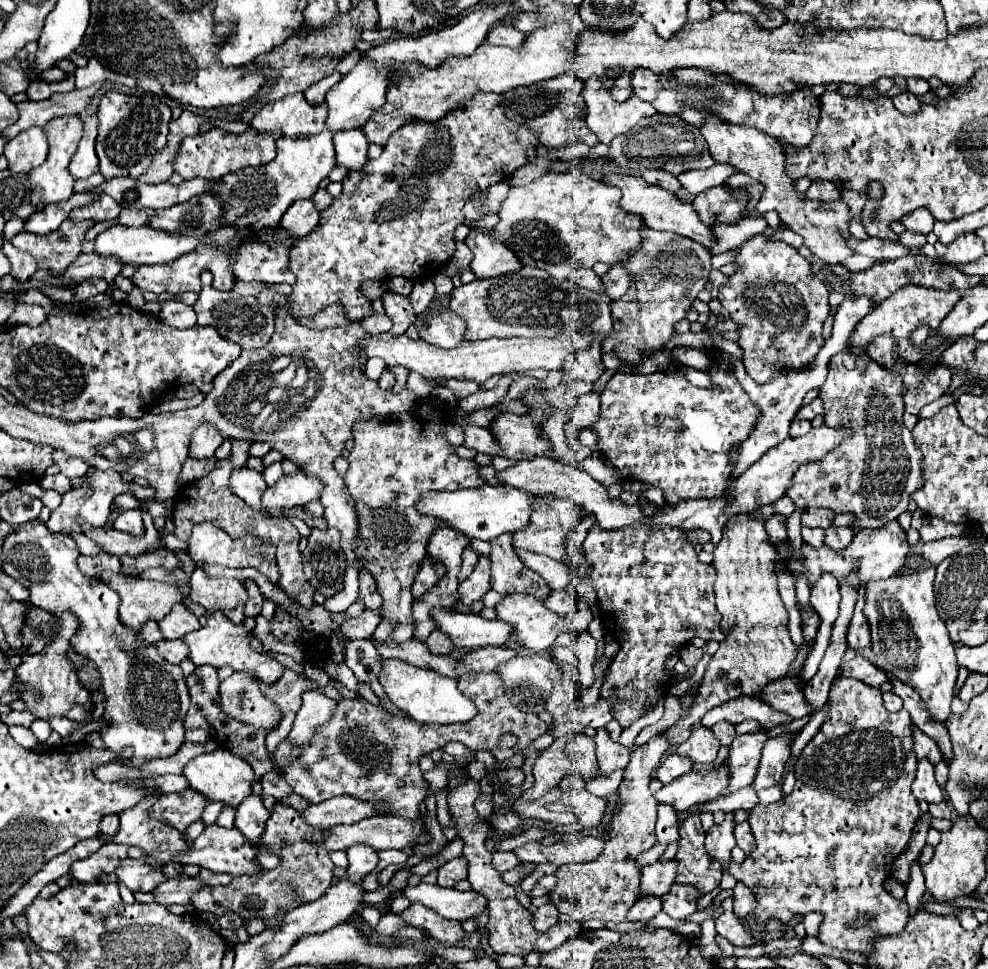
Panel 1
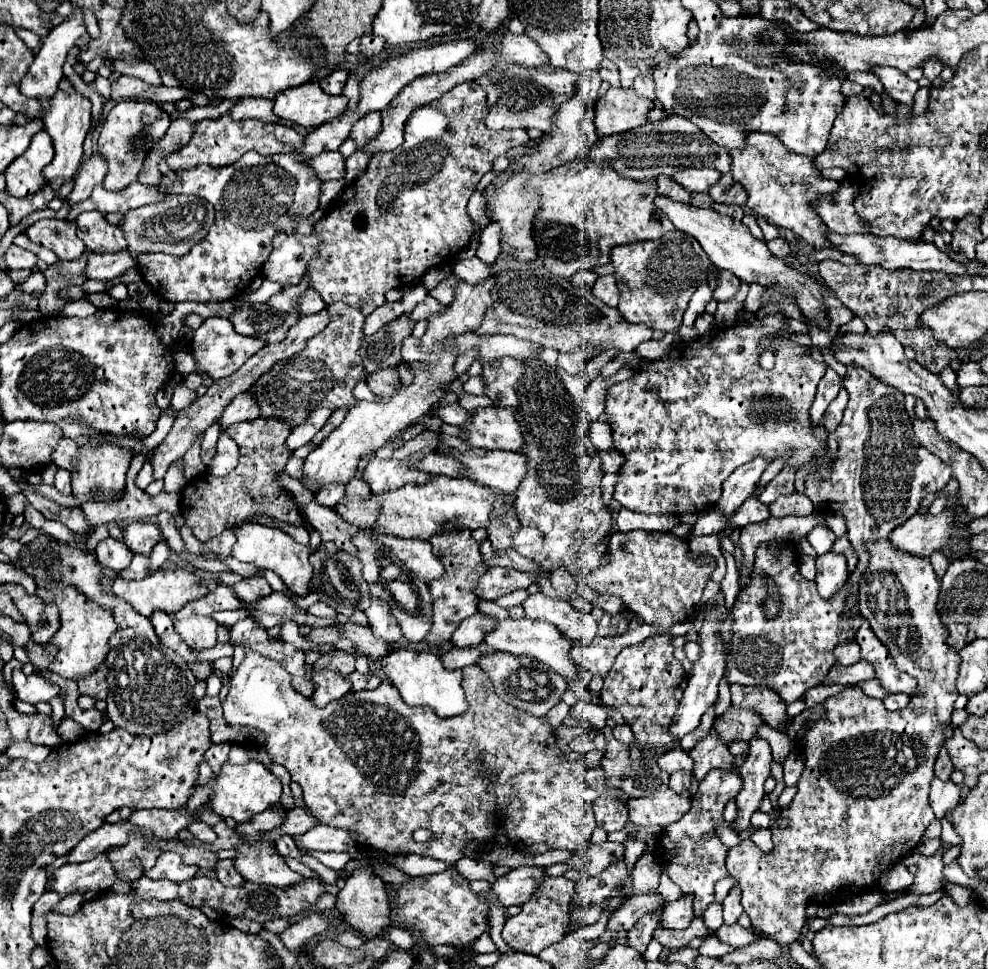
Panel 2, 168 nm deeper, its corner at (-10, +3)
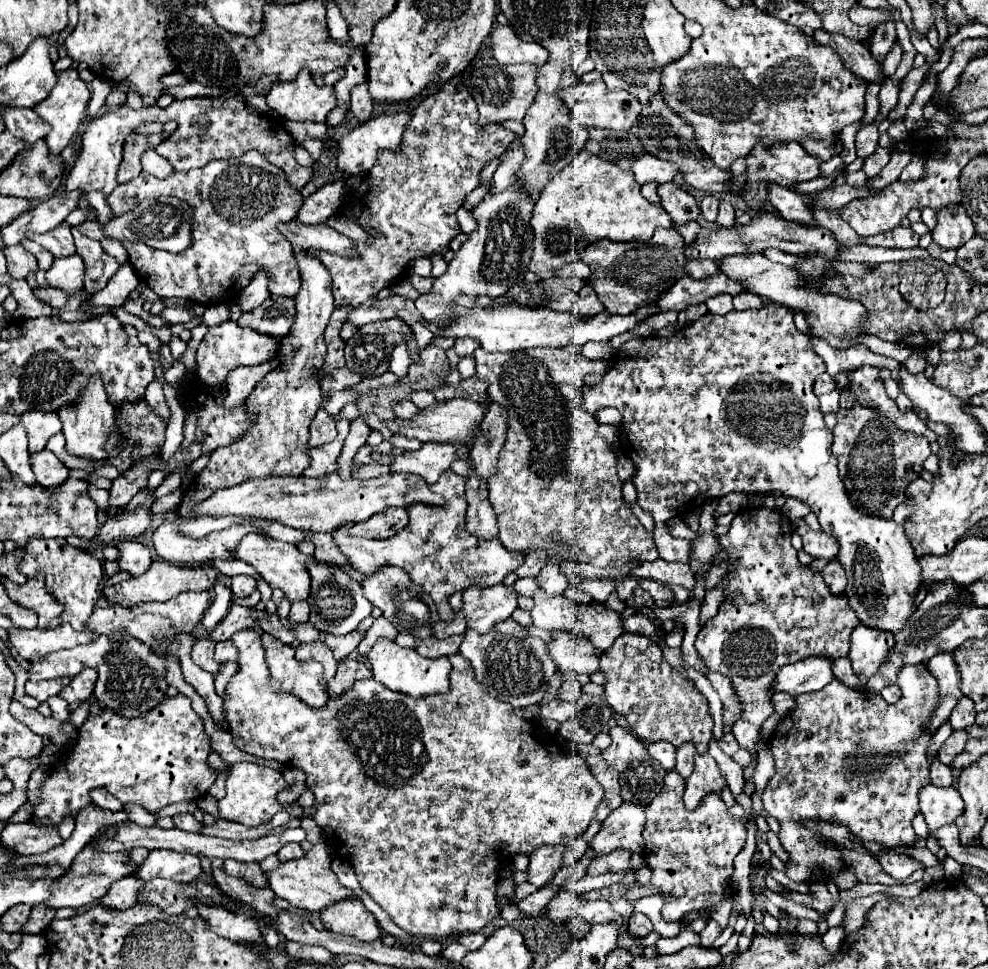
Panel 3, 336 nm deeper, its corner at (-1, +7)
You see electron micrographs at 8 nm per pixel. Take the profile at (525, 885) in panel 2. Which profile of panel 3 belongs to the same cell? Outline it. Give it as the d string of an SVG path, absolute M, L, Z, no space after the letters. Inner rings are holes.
M541 846L531 854L531 862L527 868L527 882L535 888L543 888L557 870L561 868L561 860L565 854L565 846Z

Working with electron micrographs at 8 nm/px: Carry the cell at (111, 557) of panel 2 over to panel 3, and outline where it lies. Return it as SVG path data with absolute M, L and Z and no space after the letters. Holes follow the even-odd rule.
M143 488L131 502L129 502L129 514L123 514L121 518L111 518L107 520L99 534L97 534L97 540L99 544L103 546L109 546L109 544L115 544L119 540L125 540L125 538L131 538L131 536L141 536L147 528L149 528L149 506L151 506L153 498L149 496L149 488Z

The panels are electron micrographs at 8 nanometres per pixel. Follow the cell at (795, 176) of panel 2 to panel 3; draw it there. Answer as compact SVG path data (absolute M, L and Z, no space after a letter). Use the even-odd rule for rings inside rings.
M759 140L755 144L755 148L751 150L751 154L747 156L747 180L743 186L743 200L749 206L751 212L759 212L763 204L767 204L767 188L769 184L779 184L783 188L793 188L801 182L813 180L817 176L821 176L819 170L821 160L809 156L801 144L795 142L773 142L769 146L763 144L763 140Z

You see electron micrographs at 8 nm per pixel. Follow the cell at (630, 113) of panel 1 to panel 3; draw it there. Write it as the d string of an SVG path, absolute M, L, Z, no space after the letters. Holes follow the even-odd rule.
M579 80L579 84L567 90L559 90L559 98L563 98L569 104L571 116L587 128L593 126L593 128L609 128L609 130L629 130L637 120L637 116L641 114L641 102L633 94L629 94L627 90L609 90L603 80L591 84Z

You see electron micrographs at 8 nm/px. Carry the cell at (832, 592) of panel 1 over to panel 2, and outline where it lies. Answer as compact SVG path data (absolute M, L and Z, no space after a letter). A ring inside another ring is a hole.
M836 552L816 556L816 584L822 598L830 598L848 580L846 558Z

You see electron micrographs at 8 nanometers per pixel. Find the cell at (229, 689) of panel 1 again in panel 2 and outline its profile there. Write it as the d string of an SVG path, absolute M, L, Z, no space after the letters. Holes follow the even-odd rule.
M244 650L244 660L238 666L236 674L230 678L230 692L228 698L224 700L222 708L224 708L224 718L228 724L238 724L238 726L252 726L260 732L266 734L266 754L270 756L272 762L282 764L288 768L290 776L294 782L300 784L302 792L304 792L304 802L308 806L308 810L312 812L312 816L326 826L334 826L334 828L344 828L348 832L354 834L354 838L358 840L358 846L370 846L378 852L386 852L386 854L418 854L418 856L428 856L440 862L448 864L448 870L432 874L432 876L418 876L418 878L408 878L408 882L404 884L394 884L392 888L396 890L396 896L390 896L390 914L392 914L392 922L408 928L408 930L416 930L420 932L420 936L424 938L424 942L428 946L438 946L438 944L448 944L448 946L470 946L476 938L480 938L486 928L488 928L488 906L480 904L480 898L470 890L470 882L458 874L458 870L454 870L456 862L460 858L464 858L464 848L470 842L480 842L484 846L498 846L498 848L514 848L526 844L546 844L552 850L576 850L582 842L590 842L592 832L596 828L594 822L594 812L592 812L592 804L594 800L600 796L598 790L592 790L586 786L584 780L584 772L586 772L586 764L583 760L572 762L566 761L564 754L558 750L556 746L556 736L554 736L554 728L546 722L546 718L538 718L532 716L528 712L522 712L506 702L502 702L498 698L498 694L492 688L492 682L488 680L488 676L484 672L480 672L478 666L472 668L464 668L462 674L462 688L466 692L466 700L468 700L468 710L462 712L460 716L452 716L452 718L440 718L436 716L436 712L432 712L432 708L412 708L408 704L404 704L404 700L400 700L400 694L396 692L396 688L392 688L390 682L382 682L378 688L374 690L362 690L362 692L348 692L346 696L342 696L340 700L334 700L330 704L326 704L324 708L316 708L316 704L312 704L310 698L298 694L292 688L292 678L288 676L288 672L272 658L260 656L258 652L248 652ZM418 828L426 828L434 834L434 840L428 842L414 842L412 834Z

